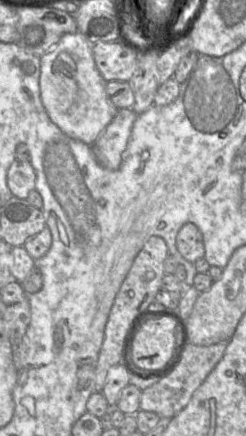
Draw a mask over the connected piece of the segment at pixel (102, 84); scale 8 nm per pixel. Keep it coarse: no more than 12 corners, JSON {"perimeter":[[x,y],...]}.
{"perimeter":[[66,33],[40,58],[40,97],[95,143],[119,110],[93,45]]}

